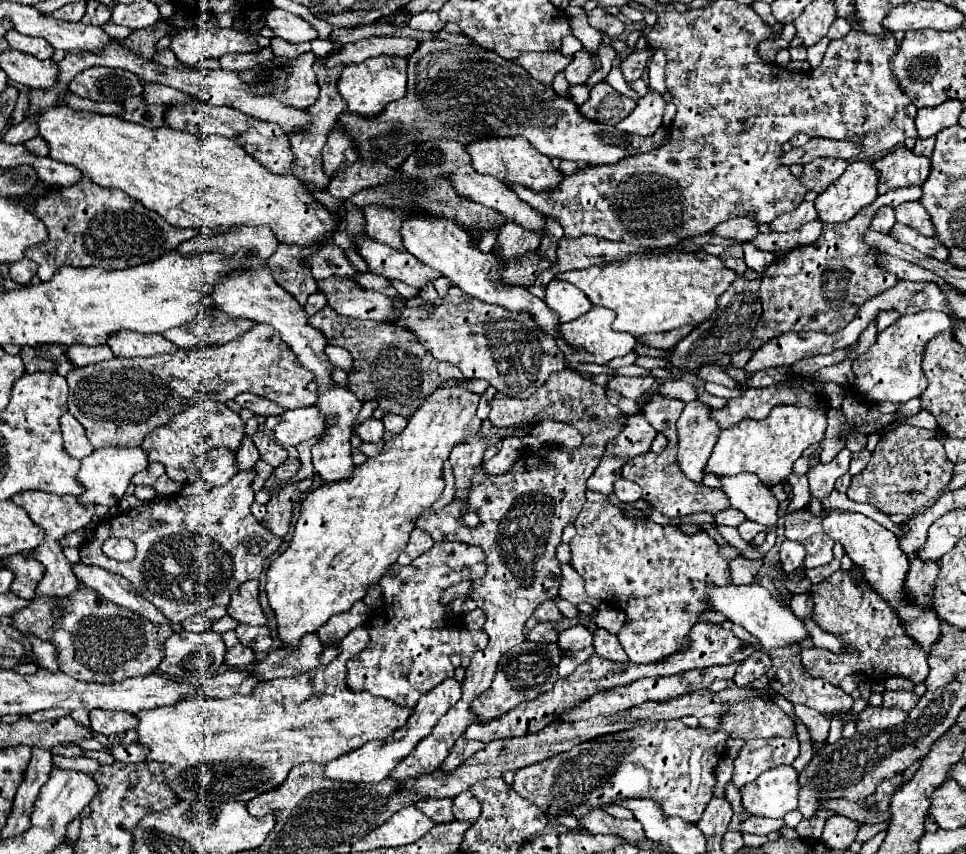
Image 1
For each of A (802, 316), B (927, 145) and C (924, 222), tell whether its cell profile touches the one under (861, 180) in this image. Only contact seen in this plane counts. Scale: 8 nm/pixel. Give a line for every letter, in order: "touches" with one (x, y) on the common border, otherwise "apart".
A: touches (854, 216)
B: apart
C: apart

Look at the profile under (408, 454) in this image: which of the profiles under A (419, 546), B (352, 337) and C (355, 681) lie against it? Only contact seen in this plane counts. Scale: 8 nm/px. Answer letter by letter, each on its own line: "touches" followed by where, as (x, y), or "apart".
A: touches (405, 545)
B: touches (424, 401)
C: touches (386, 572)

